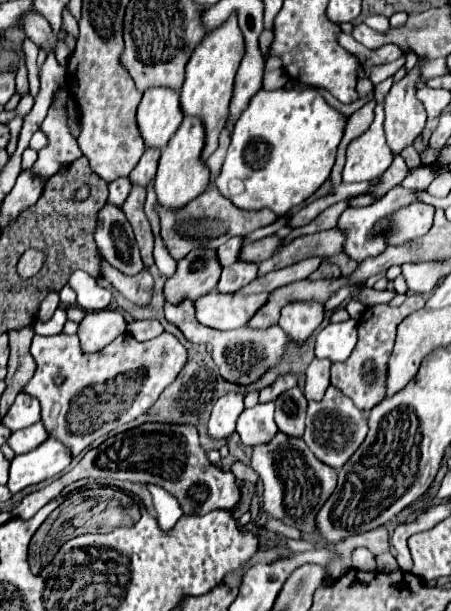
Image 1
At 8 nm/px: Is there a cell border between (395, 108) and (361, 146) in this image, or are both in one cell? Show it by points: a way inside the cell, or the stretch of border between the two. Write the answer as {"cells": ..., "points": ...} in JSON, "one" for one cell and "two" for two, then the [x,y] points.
{"cells":"two","points":[[394,83],[390,91],[386,93],[386,97],[384,97],[384,111],[386,113],[384,131],[388,145],[395,154]]}

